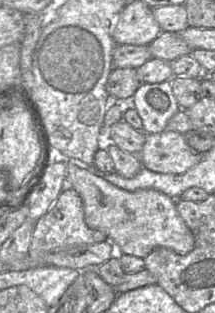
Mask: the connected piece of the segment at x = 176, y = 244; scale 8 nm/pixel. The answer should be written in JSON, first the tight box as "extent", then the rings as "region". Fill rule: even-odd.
{"extent":[66,161,194,259],"region":[[[67,161],[66,187],[74,189],[81,197],[87,226],[104,232],[117,253],[144,259],[157,248],[168,248],[185,255],[194,248],[194,236],[177,211],[177,200],[155,189],[140,189],[129,192],[120,189],[101,177],[98,171],[75,161]]]}

